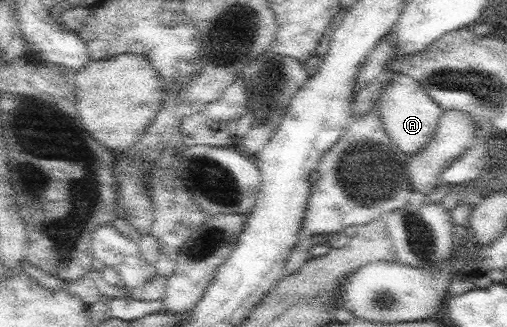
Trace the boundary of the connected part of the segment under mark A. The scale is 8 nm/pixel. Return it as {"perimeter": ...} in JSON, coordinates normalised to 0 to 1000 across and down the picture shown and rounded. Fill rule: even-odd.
{"perimeter":[[[787,226],[775,239],[775,248],[759,266],[759,284],[751,284],[742,321],[751,349],[751,373],[759,385],[759,404],[767,410],[775,440],[807,477],[834,468],[834,456],[854,431],[876,346],[821,242],[801,226]]]}

